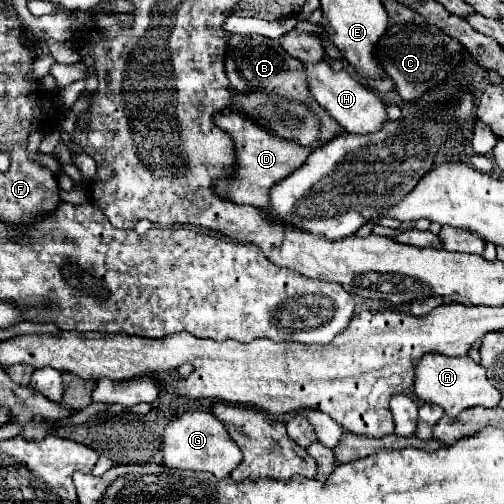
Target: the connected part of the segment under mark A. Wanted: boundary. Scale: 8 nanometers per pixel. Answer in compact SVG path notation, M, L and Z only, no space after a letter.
M428 353L414 365L414 395L424 403L440 405L446 415L458 417L468 407L496 407L500 403L500 391L486 379L486 369L474 363L468 355L446 357L440 353Z

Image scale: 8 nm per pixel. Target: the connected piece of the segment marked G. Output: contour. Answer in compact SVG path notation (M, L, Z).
M186 411L182 417L176 417L164 435L164 465L174 469L192 469L208 471L216 479L224 479L236 469L242 461L240 447L232 441L224 423L208 411Z

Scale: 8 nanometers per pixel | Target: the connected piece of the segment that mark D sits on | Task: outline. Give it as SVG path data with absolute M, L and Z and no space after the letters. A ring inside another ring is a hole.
M220 113L216 115L216 125L230 133L236 145L236 175L218 181L216 183L216 193L220 197L228 197L230 201L238 203L238 205L252 205L252 207L266 207L268 205L268 193L272 189L272 185L276 185L276 181L282 181L284 177L288 177L294 169L298 169L300 165L304 165L304 161L308 159L308 155L314 151L312 149L304 149L302 145L296 145L296 141L288 141L288 139L280 139L272 133L268 133L264 127L260 127L258 123L254 123L252 119L240 115L240 113Z

